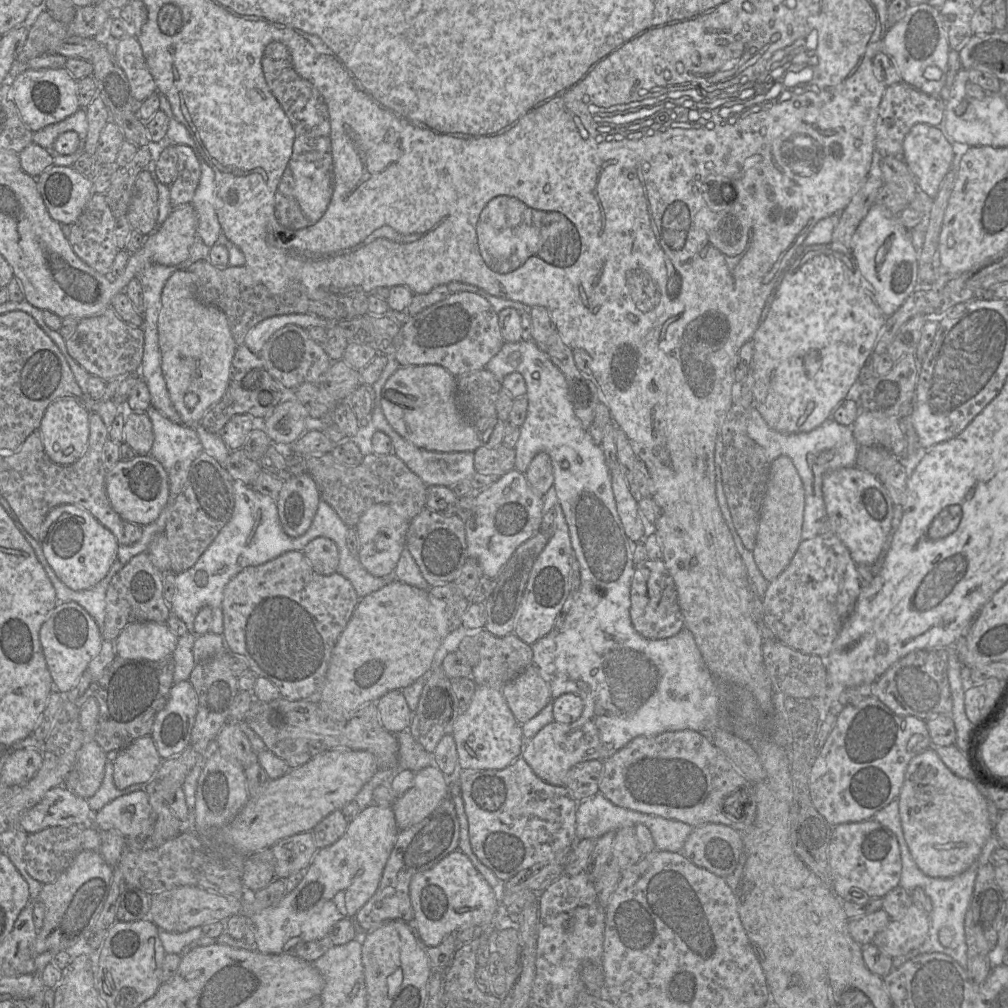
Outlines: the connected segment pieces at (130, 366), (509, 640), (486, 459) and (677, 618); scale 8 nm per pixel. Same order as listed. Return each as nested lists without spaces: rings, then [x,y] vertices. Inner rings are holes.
[[[110,306],[103,313],[80,319],[65,344],[69,355],[89,374],[108,382],[115,377],[137,374],[140,371],[144,331],[142,327],[134,327],[124,322]]]
[[[482,630],[475,636],[466,636],[458,646],[472,668],[471,678],[478,686],[487,686],[502,690],[518,675],[533,664],[533,651],[531,645],[526,644],[514,633],[497,637],[487,630]]]
[[[503,443],[494,448],[483,445],[474,451],[474,467],[479,473],[506,473],[515,468],[516,452]]]
[[[645,560],[635,565],[630,588],[630,620],[632,626],[647,639],[665,639],[684,628],[675,582],[662,560]]]

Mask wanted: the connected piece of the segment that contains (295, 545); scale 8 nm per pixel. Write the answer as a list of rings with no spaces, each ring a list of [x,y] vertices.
[[[241,480],[233,482],[235,506],[231,519],[221,529],[217,537],[198,559],[193,567],[176,575],[176,594],[170,604],[171,613],[181,619],[188,632],[194,632],[194,620],[199,611],[208,606],[212,609],[212,633],[222,635],[224,620],[222,601],[224,589],[230,580],[249,566],[261,565],[287,551],[303,551],[304,547],[316,537],[332,539],[338,546],[339,564],[337,571],[353,585],[359,598],[377,591],[392,580],[394,575],[377,577],[369,573],[346,545],[348,527],[337,512],[324,500],[320,500],[316,514],[307,531],[299,537],[291,537],[282,528],[277,501],[263,495]]]

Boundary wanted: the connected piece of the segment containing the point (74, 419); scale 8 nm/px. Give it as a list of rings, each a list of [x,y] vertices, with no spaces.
[[[72,397],[57,399],[47,407],[39,430],[44,450],[54,463],[69,465],[82,457],[89,440],[89,418],[90,411]]]

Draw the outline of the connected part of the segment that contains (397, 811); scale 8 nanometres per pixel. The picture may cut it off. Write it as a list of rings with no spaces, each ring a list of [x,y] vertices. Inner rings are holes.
[[[427,766],[415,772],[414,785],[402,795],[396,795],[390,787],[390,781],[385,781],[373,790],[373,803],[381,806],[391,806],[397,826],[406,829],[428,817],[440,802],[450,795],[448,776],[439,767]]]

